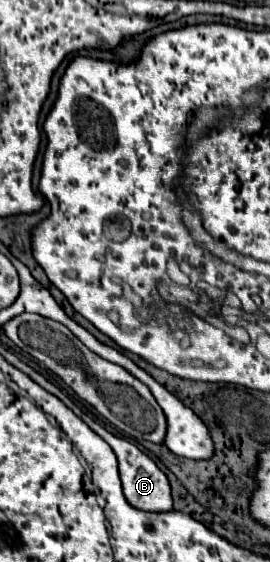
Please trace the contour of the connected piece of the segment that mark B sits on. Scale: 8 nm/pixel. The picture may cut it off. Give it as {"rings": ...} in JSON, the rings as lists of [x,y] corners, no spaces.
{"rings":[[[96,428],[96,432],[110,444],[110,448],[114,450],[114,454],[118,458],[122,492],[124,492],[124,498],[128,500],[128,504],[134,506],[134,508],[140,508],[140,510],[148,510],[148,512],[168,512],[168,510],[172,510],[170,484],[168,484],[168,478],[164,476],[164,472],[130,440],[112,436],[110,432],[106,432],[102,428]]]}

